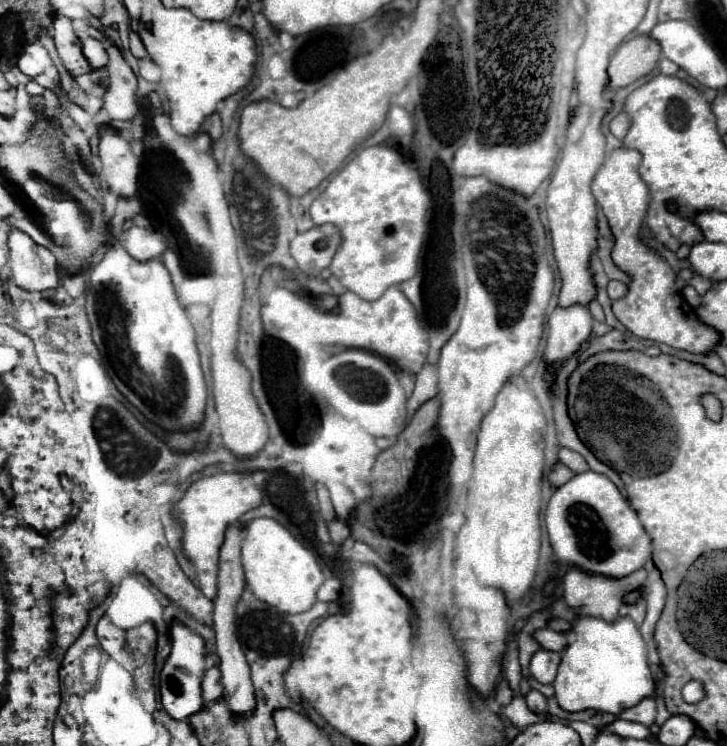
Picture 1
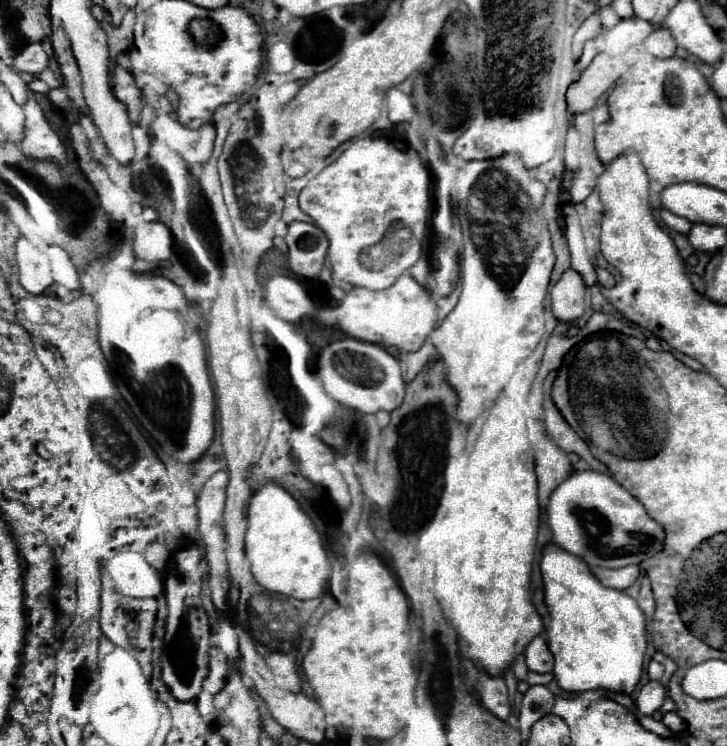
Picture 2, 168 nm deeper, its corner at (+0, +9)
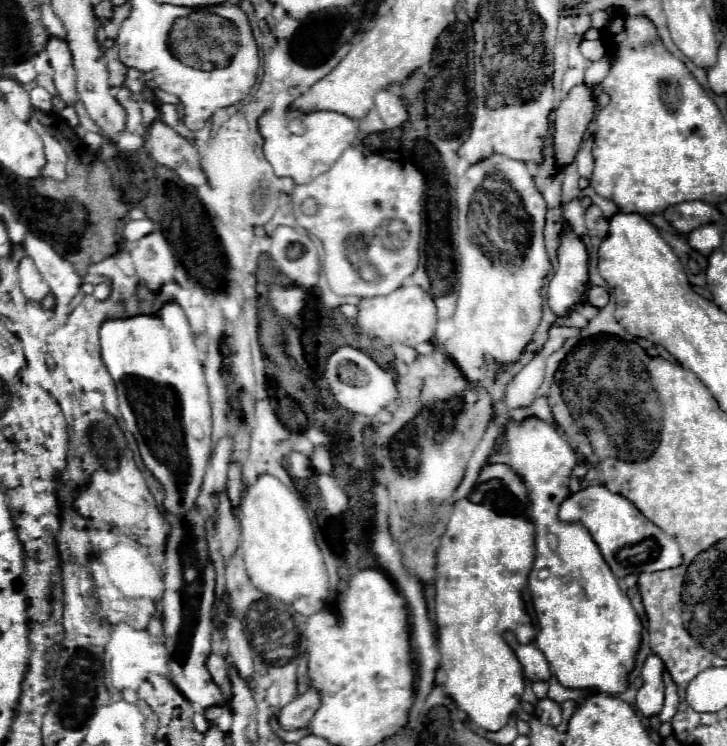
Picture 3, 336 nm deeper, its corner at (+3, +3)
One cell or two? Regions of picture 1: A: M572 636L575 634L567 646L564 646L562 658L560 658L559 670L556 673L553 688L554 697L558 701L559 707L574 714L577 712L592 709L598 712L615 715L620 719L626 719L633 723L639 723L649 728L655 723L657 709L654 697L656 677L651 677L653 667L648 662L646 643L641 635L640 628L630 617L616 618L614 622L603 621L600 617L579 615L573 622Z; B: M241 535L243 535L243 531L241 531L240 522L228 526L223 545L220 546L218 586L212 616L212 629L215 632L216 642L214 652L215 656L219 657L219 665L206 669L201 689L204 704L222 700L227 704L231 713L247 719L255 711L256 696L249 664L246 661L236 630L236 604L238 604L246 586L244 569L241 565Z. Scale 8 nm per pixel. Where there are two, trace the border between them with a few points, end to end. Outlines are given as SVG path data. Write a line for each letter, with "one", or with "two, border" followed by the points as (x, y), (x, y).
A: two, border (653, 698), (643, 698), (636, 704), (625, 708), (616, 716)
B: two, border (218, 666), (223, 688), (222, 699)

